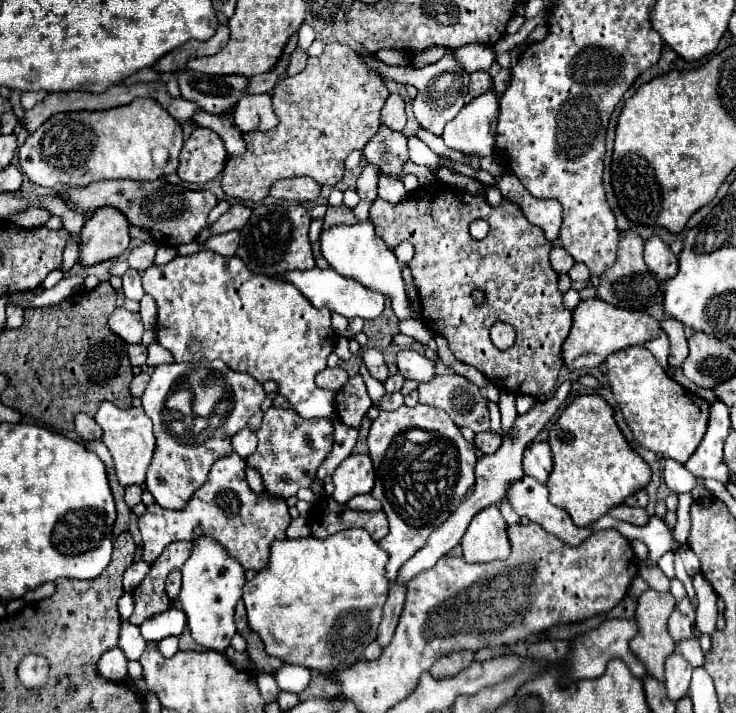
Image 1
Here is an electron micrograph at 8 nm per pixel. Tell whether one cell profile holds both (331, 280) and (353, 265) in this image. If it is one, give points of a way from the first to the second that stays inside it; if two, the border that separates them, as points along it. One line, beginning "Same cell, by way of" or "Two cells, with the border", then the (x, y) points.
Two cells, with the border (330, 266), (341, 277), (356, 279), (367, 289), (378, 291), (386, 298)

